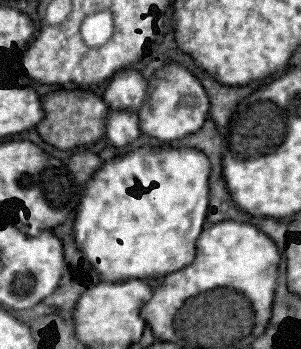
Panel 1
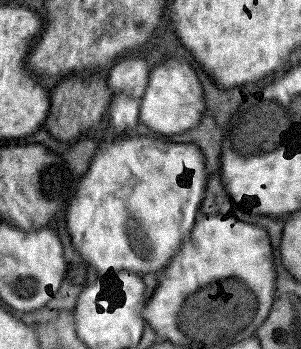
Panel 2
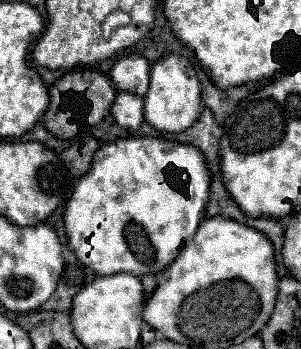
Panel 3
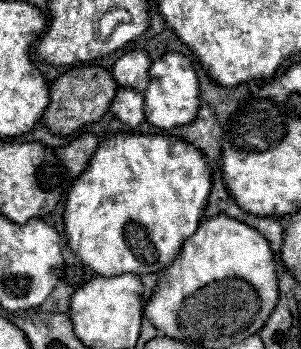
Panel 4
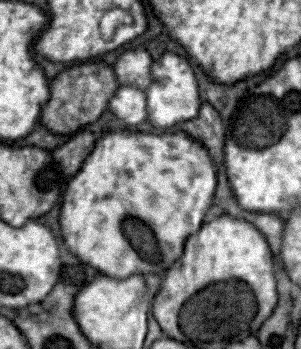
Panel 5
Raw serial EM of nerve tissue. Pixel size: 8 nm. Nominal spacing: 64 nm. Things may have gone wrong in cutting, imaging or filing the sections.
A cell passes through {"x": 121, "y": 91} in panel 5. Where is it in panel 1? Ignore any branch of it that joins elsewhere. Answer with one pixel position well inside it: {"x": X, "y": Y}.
{"x": 122, "y": 127}

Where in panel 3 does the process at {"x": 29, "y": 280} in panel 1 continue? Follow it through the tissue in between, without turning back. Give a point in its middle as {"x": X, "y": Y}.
{"x": 39, "y": 266}

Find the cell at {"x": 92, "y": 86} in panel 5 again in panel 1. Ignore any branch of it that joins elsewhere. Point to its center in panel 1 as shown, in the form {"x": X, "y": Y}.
{"x": 73, "y": 118}

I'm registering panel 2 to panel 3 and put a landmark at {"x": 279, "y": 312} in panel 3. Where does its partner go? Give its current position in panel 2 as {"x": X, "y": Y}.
{"x": 276, "y": 309}

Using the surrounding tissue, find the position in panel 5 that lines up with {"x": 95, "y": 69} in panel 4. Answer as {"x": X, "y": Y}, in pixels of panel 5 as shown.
{"x": 95, "y": 70}

